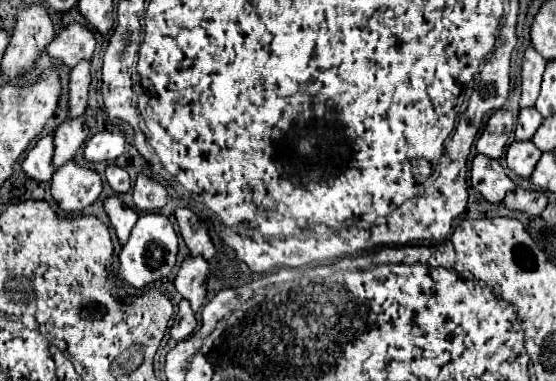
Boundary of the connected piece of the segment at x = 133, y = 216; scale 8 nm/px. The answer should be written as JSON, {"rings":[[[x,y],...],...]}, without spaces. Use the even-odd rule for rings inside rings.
{"rings":[[[117,194],[107,196],[107,198],[103,200],[103,204],[105,204],[105,210],[107,210],[109,218],[111,218],[111,224],[113,224],[115,232],[117,232],[119,242],[125,244],[127,238],[129,238],[129,234],[131,234],[131,228],[135,226],[137,218],[139,218],[137,212],[133,212],[131,208],[127,208]]]}

